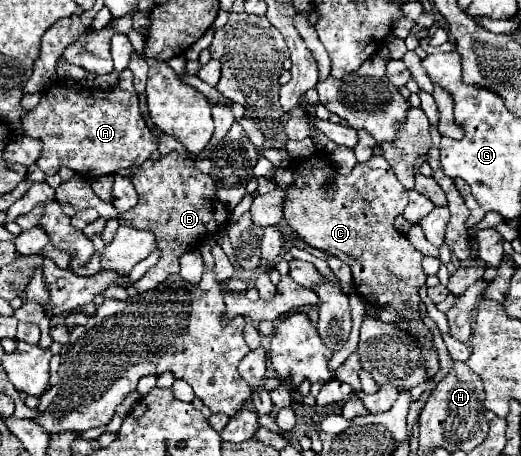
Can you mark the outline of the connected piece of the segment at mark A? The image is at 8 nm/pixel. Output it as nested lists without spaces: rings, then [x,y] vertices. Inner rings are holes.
[[[124,69],[116,87],[109,90],[78,87],[76,81],[54,81],[42,93],[40,103],[22,119],[22,131],[42,141],[36,165],[46,175],[56,175],[60,167],[68,167],[86,179],[96,179],[112,175],[116,169],[142,165],[158,149],[156,135],[140,115],[130,69]]]

